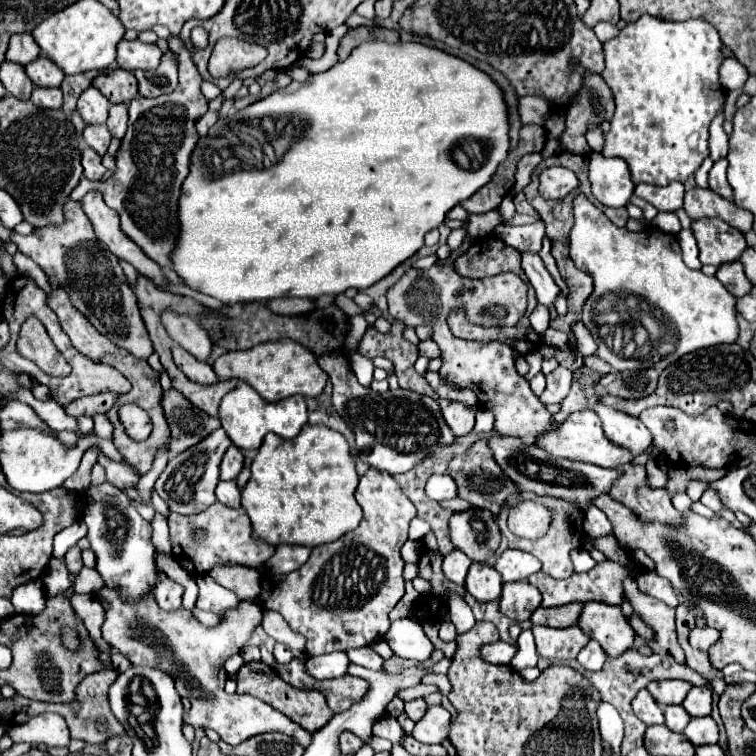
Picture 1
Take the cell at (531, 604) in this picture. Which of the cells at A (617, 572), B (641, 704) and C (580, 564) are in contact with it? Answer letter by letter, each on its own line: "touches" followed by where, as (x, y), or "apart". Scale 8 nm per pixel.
A: touches (537, 590)
B: apart
C: apart

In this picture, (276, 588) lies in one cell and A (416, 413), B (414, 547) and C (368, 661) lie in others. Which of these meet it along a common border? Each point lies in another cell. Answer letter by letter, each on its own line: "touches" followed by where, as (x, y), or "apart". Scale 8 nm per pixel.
A: touches (381, 470)
B: touches (399, 551)
C: touches (358, 648)

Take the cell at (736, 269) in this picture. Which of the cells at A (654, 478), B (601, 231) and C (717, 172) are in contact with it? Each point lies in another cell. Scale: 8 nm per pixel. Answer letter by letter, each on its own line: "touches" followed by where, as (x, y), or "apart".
A: apart
B: touches (725, 287)
C: apart

